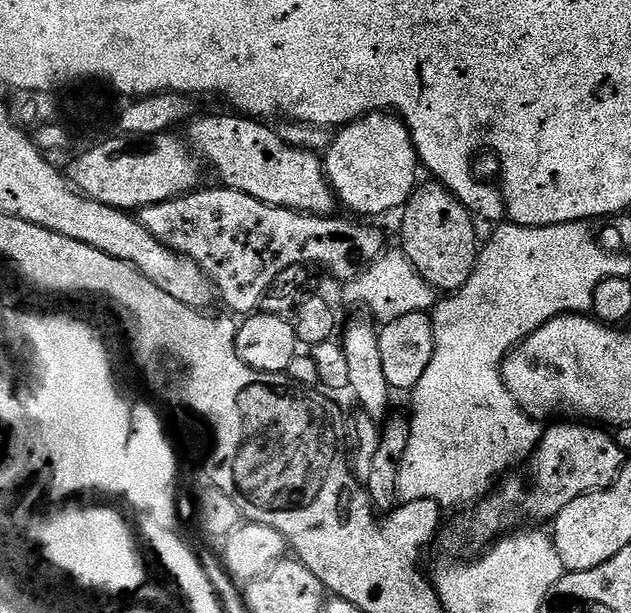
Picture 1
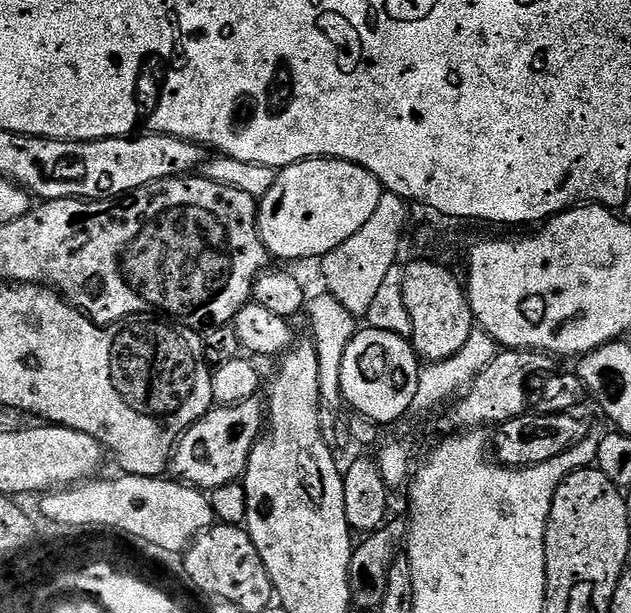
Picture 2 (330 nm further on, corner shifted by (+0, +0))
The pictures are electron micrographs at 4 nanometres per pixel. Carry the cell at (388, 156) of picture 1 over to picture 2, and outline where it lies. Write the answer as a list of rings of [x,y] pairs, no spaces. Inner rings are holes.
[[[313,158],[279,169],[274,186],[258,204],[264,248],[269,257],[280,260],[324,257],[366,225],[384,193],[380,180],[354,162]]]

